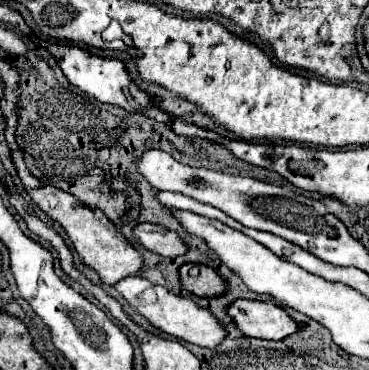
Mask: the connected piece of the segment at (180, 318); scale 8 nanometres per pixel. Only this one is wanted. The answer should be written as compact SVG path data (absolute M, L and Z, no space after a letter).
M132 276L132 278L124 278L124 282L118 282L114 286L132 306L136 312L140 312L152 326L160 328L162 332L178 338L178 340L184 340L184 342L190 342L190 344L196 344L196 346L204 346L204 348L216 348L226 336L228 332L224 330L222 324L218 324L218 318L208 312L206 308L200 308L196 302L192 302L190 298L184 298L184 296L176 296L172 292L168 292L166 288L162 286L156 286L152 284L150 280L146 278L140 278L140 276Z

